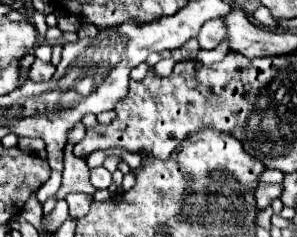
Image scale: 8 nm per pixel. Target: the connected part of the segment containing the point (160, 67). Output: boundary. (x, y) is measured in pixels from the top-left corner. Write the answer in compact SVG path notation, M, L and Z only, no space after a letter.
M164 55L164 59L156 63L152 71L154 71L156 75L160 75L160 77L167 77L171 74L174 63L176 63L176 61L174 61L174 57L170 57L170 55Z

